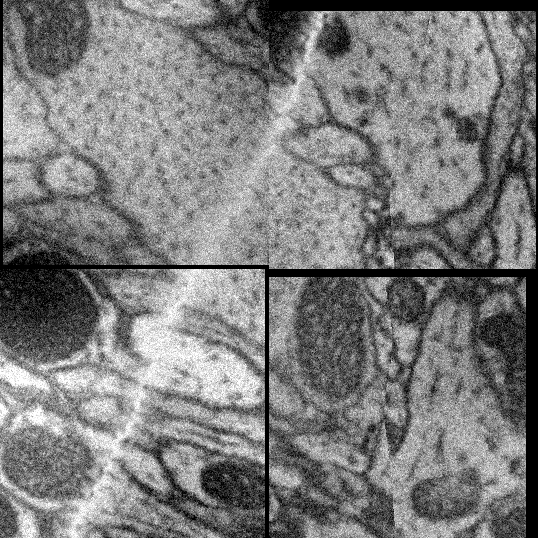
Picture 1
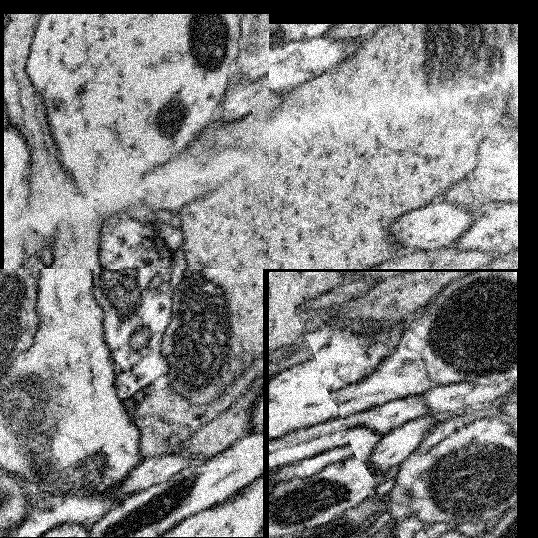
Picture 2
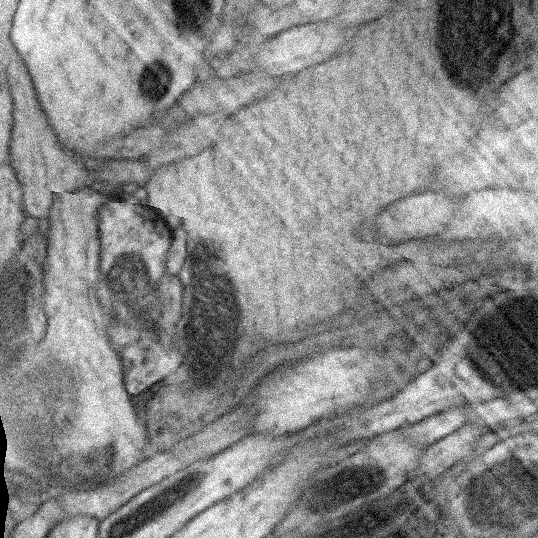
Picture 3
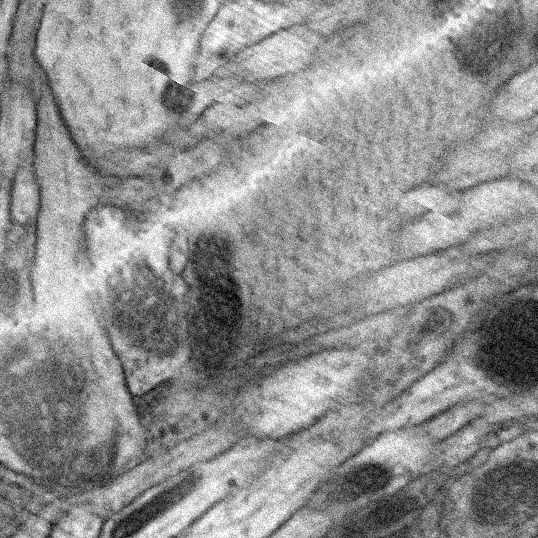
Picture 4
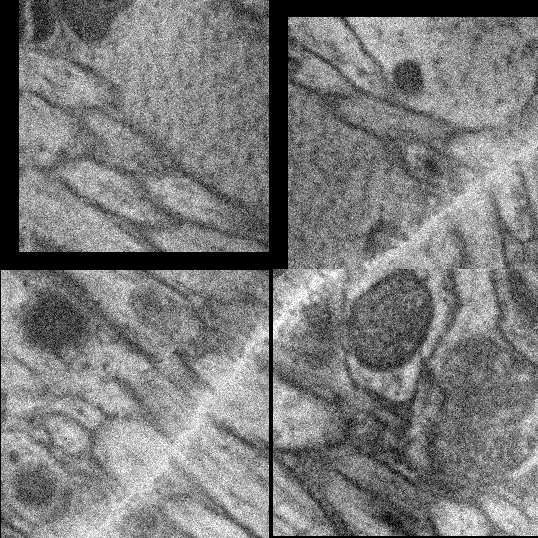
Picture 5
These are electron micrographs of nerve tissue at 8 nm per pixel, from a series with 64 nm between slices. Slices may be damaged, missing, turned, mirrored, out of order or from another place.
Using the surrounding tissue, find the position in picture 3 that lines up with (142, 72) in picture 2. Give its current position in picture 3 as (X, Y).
(126, 40)

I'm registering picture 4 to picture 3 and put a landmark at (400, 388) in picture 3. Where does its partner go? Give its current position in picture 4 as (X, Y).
(403, 388)

